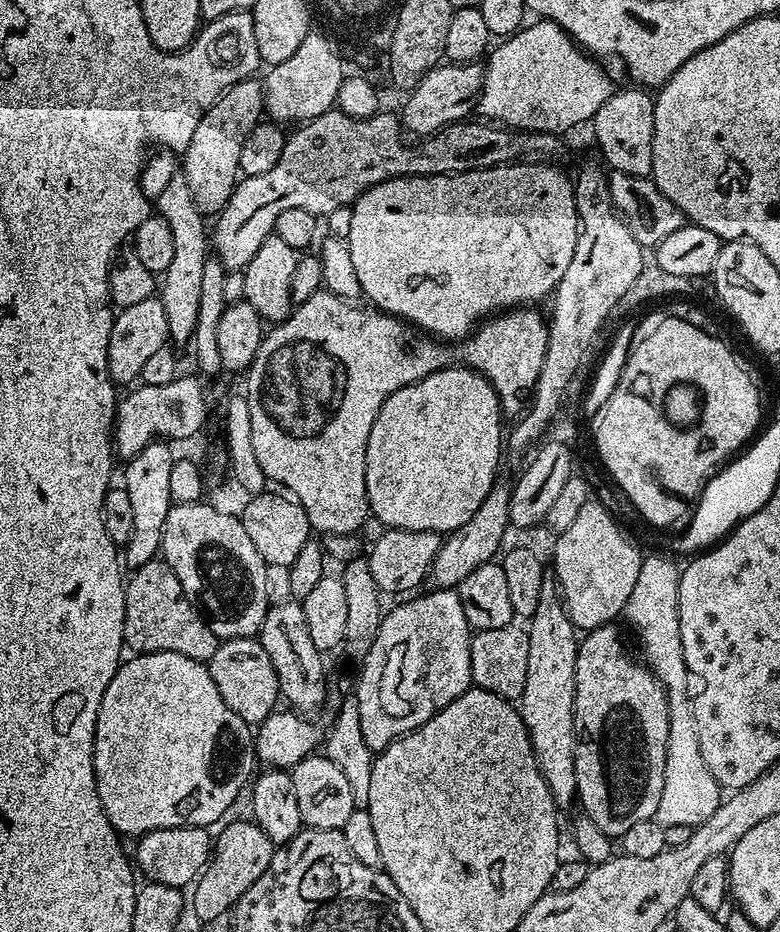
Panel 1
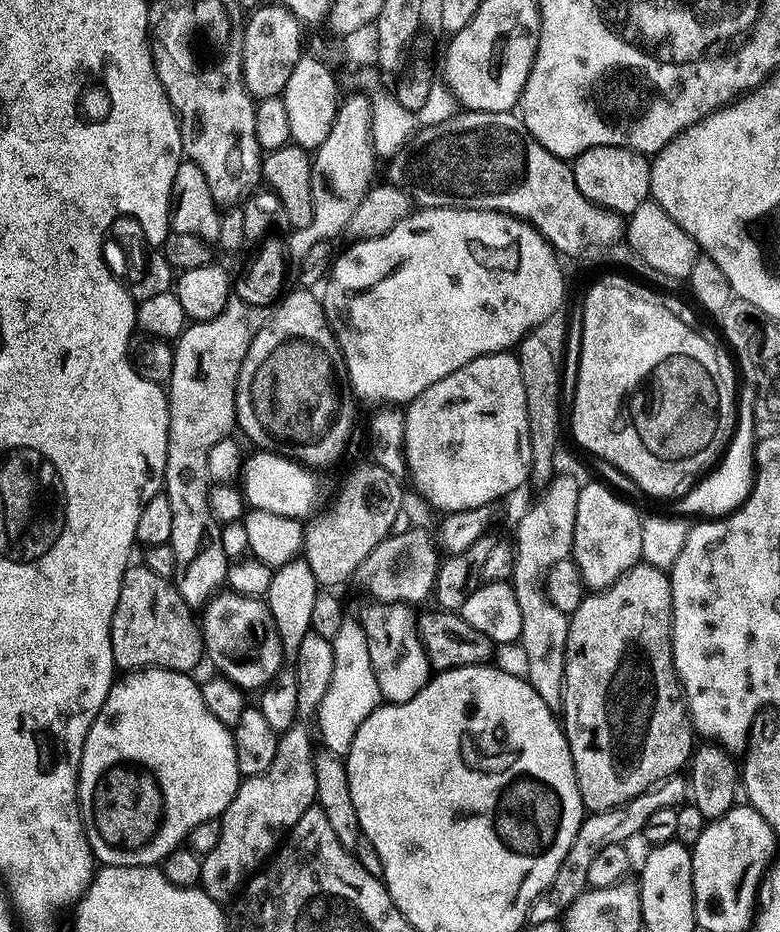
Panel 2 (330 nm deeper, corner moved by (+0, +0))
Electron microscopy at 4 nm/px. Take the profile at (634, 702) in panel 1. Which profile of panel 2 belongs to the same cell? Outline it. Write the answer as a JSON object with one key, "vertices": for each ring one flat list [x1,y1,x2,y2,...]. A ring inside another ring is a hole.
{"vertices":[[646,563,635,564,626,574,622,574,608,588,601,588,585,595,582,606,570,614,568,637,566,638,566,666,564,667,564,695,562,697,562,727,568,740,570,754,574,762,574,774,578,782,580,797,588,812,601,812,617,808,630,802,647,788,659,784,667,776,677,775,689,763,694,751,694,725,688,715,688,701,684,698,684,688,674,666,672,657,672,581,669,573]]}

